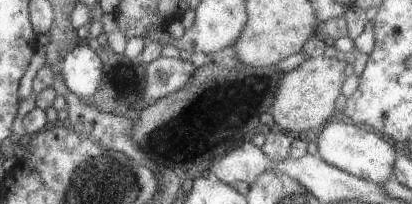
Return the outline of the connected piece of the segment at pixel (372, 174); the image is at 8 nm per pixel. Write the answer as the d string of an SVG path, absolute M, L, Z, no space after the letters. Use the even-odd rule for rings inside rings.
M350 120L328 123L317 136L318 153L326 162L380 185L392 179L394 148L380 133Z

